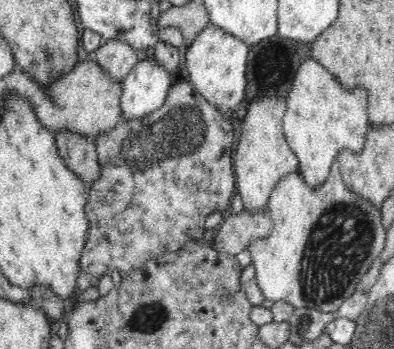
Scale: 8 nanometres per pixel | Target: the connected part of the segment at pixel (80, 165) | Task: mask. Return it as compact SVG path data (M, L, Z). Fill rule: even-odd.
M58 131L55 143L66 167L88 185L100 175L100 164L93 140L71 131Z

